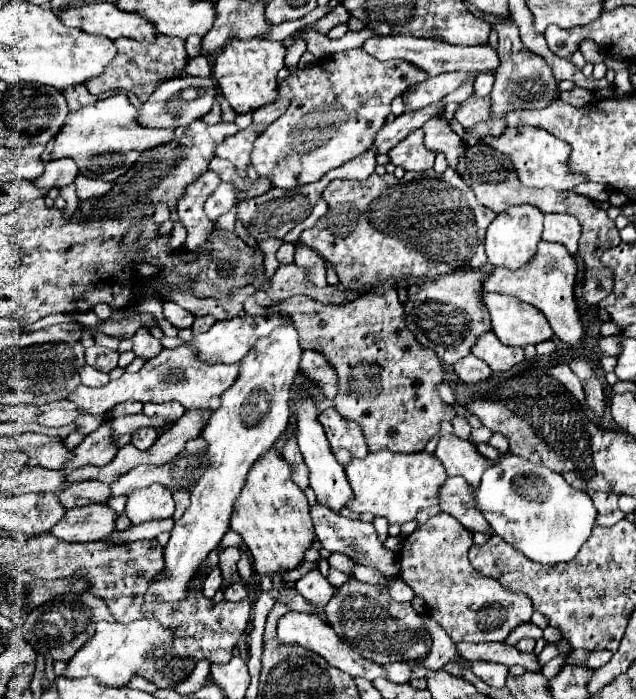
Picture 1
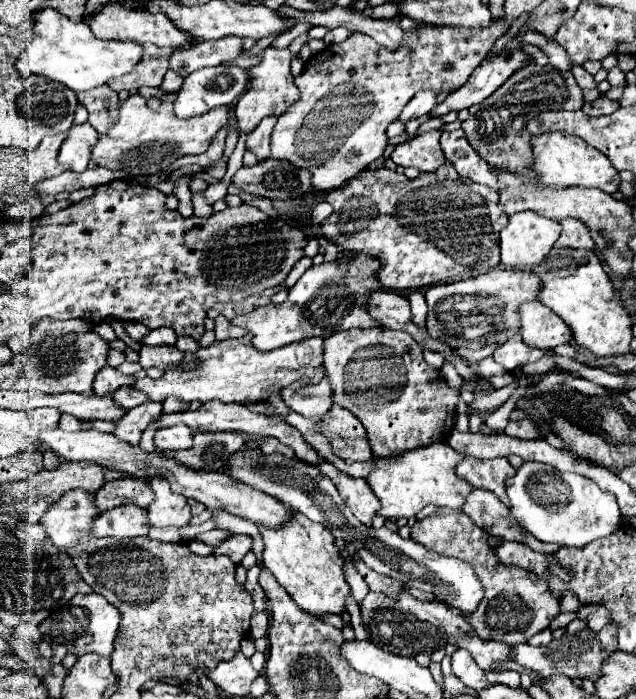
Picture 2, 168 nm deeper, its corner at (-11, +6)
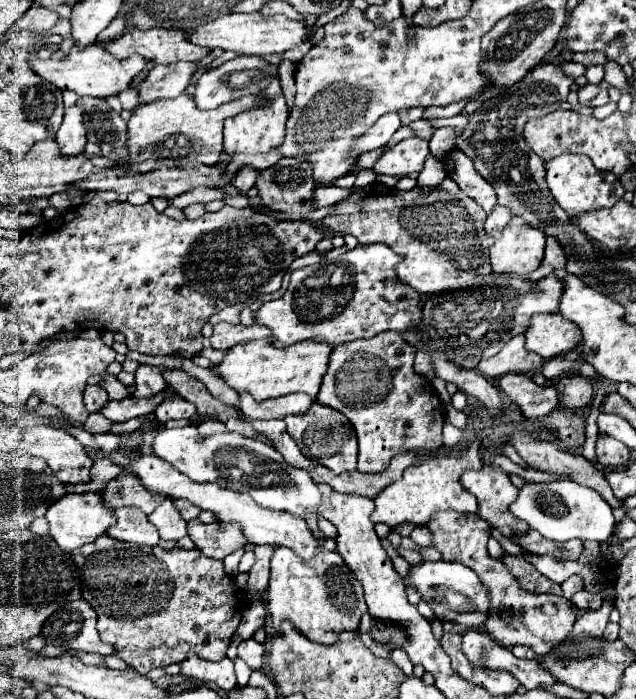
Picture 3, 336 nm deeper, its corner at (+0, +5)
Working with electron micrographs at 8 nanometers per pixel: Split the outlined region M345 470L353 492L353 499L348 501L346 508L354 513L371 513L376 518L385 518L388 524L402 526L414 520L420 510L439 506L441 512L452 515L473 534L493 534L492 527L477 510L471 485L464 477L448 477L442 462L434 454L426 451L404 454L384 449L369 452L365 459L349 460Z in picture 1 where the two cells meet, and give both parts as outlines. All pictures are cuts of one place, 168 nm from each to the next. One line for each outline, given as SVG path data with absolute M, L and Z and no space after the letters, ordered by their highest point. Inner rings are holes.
M384 449L369 452L365 459L349 460L345 470L353 492L353 499L348 501L346 508L357 514L371 513L376 518L385 518L388 524L399 526L414 520L420 510L439 506L440 488L448 478L442 462L426 451L404 454Z
M454 476L445 479L440 488L439 508L441 512L452 515L468 531L487 533L492 536L492 527L486 521L480 510L477 510L473 500L473 488L464 477Z

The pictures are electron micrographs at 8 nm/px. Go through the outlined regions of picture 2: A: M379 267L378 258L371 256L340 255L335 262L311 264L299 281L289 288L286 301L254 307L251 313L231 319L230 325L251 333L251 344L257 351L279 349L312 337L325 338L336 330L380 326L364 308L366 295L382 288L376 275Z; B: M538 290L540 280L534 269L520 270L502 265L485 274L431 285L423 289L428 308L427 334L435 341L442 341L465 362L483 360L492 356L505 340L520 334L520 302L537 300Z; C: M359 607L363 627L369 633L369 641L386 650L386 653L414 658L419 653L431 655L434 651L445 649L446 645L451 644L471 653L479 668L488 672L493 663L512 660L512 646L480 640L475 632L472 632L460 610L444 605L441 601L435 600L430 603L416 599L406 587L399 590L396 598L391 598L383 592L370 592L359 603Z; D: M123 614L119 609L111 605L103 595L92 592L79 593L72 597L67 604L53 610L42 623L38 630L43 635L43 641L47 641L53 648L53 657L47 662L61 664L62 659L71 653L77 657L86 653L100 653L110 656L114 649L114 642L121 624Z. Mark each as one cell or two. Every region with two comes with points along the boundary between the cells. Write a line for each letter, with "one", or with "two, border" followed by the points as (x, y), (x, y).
A: one
B: one
C: one
D: one

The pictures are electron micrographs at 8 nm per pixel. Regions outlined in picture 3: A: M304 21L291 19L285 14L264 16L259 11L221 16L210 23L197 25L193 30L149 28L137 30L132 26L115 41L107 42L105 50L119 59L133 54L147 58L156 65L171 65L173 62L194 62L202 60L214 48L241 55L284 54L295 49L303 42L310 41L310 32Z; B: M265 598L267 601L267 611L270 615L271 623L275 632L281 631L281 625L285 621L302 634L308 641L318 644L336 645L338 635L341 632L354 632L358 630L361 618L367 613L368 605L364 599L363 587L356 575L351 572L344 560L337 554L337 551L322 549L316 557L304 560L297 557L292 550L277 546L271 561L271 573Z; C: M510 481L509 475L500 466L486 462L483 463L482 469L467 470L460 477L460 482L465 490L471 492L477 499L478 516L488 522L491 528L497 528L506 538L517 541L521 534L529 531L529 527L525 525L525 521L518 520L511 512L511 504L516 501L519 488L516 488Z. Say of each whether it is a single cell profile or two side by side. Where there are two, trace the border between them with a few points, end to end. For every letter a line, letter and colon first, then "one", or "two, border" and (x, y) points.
A: two, border (190, 32), (188, 38), (193, 43), (211, 50)
B: one
C: one

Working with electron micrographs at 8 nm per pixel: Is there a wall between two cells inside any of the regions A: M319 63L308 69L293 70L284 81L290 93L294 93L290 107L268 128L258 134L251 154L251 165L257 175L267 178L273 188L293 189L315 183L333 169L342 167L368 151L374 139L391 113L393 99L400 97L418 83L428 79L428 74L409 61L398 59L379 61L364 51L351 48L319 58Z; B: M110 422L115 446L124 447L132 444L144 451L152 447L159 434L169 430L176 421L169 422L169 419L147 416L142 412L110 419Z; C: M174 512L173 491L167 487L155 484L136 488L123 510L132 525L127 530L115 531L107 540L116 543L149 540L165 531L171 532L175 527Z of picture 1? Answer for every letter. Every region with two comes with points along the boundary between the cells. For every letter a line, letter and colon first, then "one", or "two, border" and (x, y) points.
A: one
B: two, border (159, 433), (151, 427), (142, 427), (131, 438), (131, 443)
C: two, border (172, 518), (150, 519), (132, 525)

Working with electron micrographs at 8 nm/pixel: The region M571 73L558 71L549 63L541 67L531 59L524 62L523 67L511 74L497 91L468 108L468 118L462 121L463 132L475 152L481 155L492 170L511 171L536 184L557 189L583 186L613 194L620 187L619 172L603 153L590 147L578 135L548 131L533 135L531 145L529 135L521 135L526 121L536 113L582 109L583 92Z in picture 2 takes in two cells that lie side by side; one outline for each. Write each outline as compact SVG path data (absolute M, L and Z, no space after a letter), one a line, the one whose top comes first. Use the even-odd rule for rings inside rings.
M530 59L487 99L468 108L468 118L462 121L463 132L475 152L489 164L490 169L511 171L538 184L536 176L531 172L532 149L529 145L529 135L521 133L526 121L536 113L582 109L583 92L571 73L558 71L549 63L541 67Z
M548 131L531 137L532 166L531 172L538 184L549 185L557 189L571 186L583 186L601 189L613 194L620 187L619 172L603 156L603 153L590 147L578 135L569 135L560 131Z

